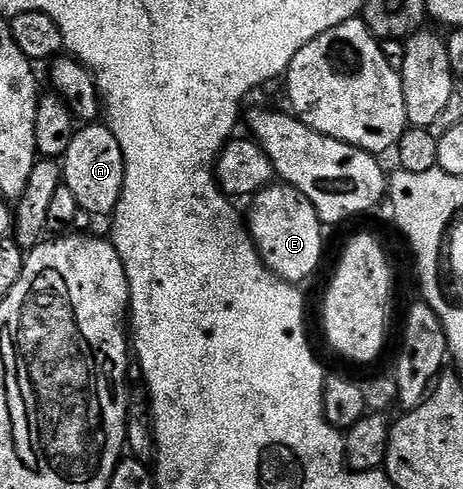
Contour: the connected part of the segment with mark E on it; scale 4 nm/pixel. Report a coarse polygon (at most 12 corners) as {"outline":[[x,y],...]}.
{"outline":[[285,182],[249,201],[248,231],[281,280],[322,264],[316,206]]}

